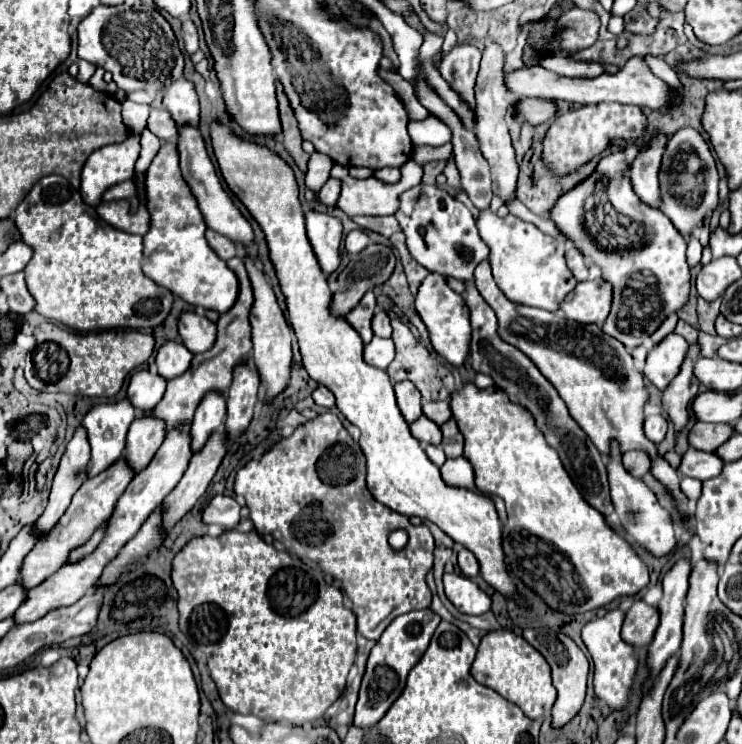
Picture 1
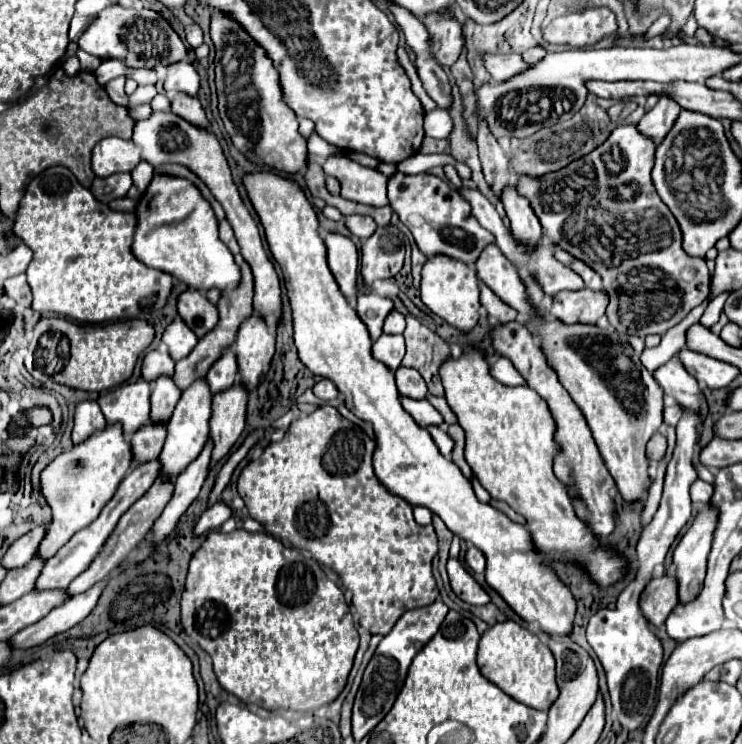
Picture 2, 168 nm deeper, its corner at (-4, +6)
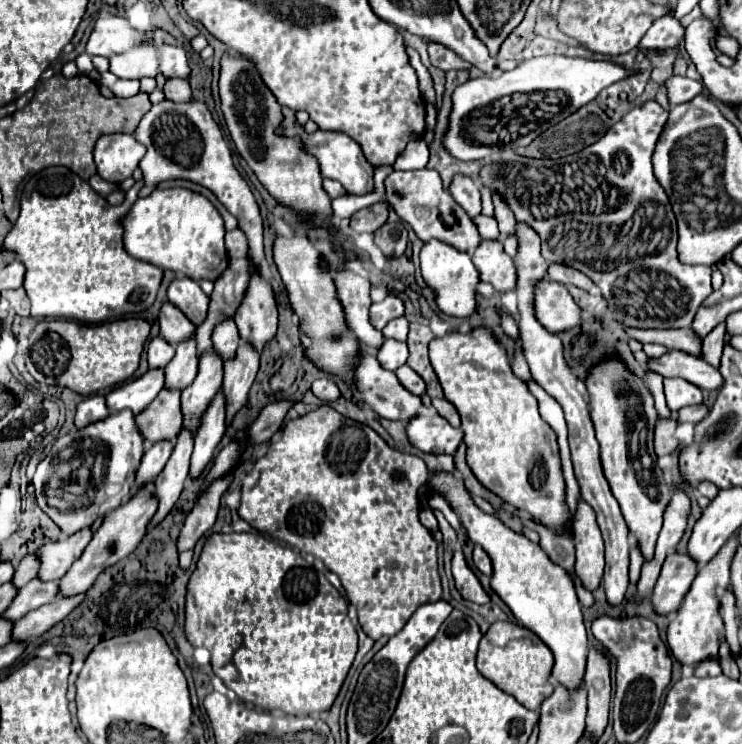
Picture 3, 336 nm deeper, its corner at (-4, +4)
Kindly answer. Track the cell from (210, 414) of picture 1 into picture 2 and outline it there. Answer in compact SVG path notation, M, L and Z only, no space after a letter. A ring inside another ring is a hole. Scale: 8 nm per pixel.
M227 347L227 353L223 353L223 357L219 357L219 361L215 361L215 365L211 365L209 373L207 373L207 381L213 393L219 393L231 385L235 385L237 381L237 361L235 361L235 353L231 347Z

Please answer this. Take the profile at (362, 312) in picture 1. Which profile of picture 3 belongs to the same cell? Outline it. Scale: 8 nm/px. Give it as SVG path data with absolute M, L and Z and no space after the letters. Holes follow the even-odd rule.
M387 295L383 301L371 305L371 309L369 309L369 321L371 321L371 325L375 329L381 331L391 319L401 317L403 311L405 311L403 301L399 297L395 297L395 295Z

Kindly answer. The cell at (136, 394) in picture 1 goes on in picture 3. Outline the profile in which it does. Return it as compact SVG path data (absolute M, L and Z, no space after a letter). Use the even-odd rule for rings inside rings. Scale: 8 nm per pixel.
M155 337L149 343L149 367L157 369L157 367L165 367L175 355L175 349L161 337Z

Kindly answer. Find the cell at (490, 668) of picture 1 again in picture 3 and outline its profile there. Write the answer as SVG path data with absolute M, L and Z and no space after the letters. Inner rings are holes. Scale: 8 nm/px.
M497 621L483 635L477 653L477 669L499 689L513 695L523 707L533 711L539 709L541 703L553 693L553 685L549 681L553 653L535 633L511 621Z

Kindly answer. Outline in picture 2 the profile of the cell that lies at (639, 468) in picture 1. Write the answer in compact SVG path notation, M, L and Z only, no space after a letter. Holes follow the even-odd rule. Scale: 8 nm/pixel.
M659 431L651 437L651 441L647 443L647 457L653 461L653 463L657 463L663 455L665 455L665 449L667 449L667 439L665 439L665 435L661 435Z

